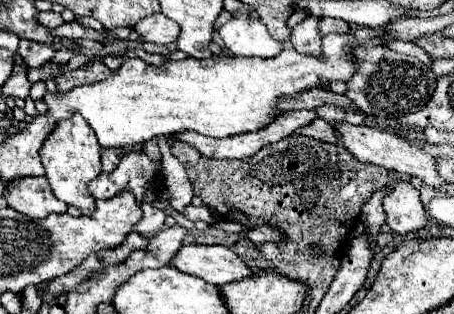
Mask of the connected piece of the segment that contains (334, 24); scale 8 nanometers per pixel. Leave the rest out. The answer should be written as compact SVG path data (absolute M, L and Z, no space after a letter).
M321 18L319 20L319 34L321 36L327 36L331 32L341 32L343 30L343 24L345 22L341 22L337 18Z

